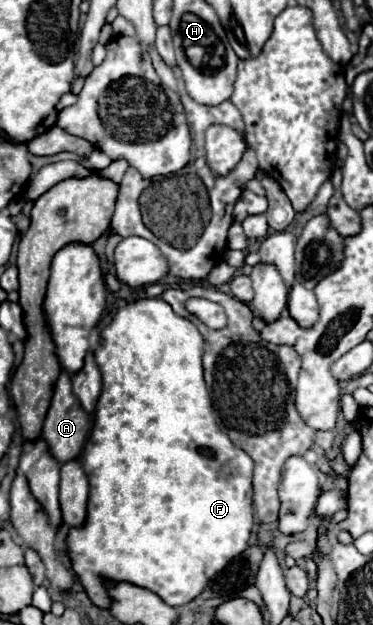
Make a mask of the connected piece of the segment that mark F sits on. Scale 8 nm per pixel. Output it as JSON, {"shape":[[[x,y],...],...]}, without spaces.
{"shape":[[[139,298],[123,308],[117,310],[113,320],[101,330],[101,340],[95,354],[95,362],[101,370],[103,376],[103,390],[97,402],[95,410],[95,424],[91,430],[91,436],[85,444],[83,456],[81,456],[81,466],[89,478],[91,492],[89,492],[89,504],[87,504],[87,520],[85,528],[71,528],[67,534],[67,546],[69,546],[69,556],[73,560],[73,570],[79,576],[81,584],[85,586],[89,598],[93,604],[101,608],[109,608],[111,600],[101,584],[103,578],[111,580],[123,580],[131,582],[135,586],[143,586],[151,592],[155,592],[159,598],[165,600],[169,606],[181,606],[197,598],[207,582],[225,568],[227,562],[231,562],[235,556],[239,556],[247,548],[247,540],[251,536],[251,526],[253,526],[253,476],[251,476],[251,456],[237,448],[227,434],[223,434],[213,416],[213,406],[209,398],[207,384],[203,380],[203,366],[201,366],[201,356],[203,356],[203,340],[195,324],[189,320],[177,316],[169,304],[161,298]]]}

